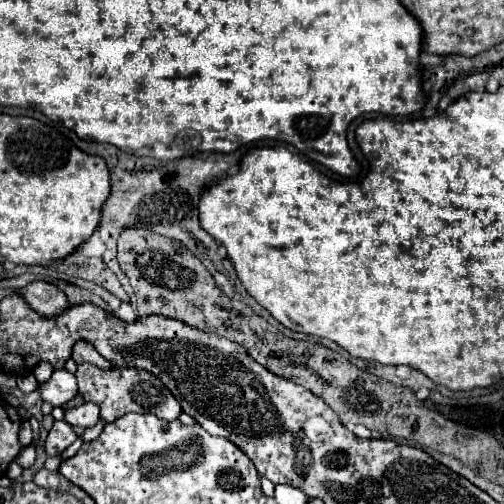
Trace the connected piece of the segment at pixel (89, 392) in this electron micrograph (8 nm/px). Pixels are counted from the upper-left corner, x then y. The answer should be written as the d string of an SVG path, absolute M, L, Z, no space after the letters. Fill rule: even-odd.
M78 364L76 370L76 380L78 380L78 392L84 396L86 402L96 402L100 406L100 416L106 422L118 420L126 412L138 412L138 414L156 414L162 420L176 420L182 412L180 404L172 396L172 392L166 390L166 386L156 378L154 374L148 374L144 370L136 368L110 368L110 370L100 370L98 366L92 364Z

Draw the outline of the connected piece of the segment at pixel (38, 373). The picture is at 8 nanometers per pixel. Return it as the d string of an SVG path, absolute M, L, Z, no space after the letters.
M38 362L38 366L34 368L34 376L38 382L42 382L42 380L46 382L52 372L54 372L54 366L50 362Z

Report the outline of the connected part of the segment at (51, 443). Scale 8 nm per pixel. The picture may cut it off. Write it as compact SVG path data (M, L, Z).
M64 420L60 422L54 422L52 430L48 432L48 438L46 438L46 452L52 456L52 454L62 454L74 440L76 440L76 432L72 430L72 426Z

